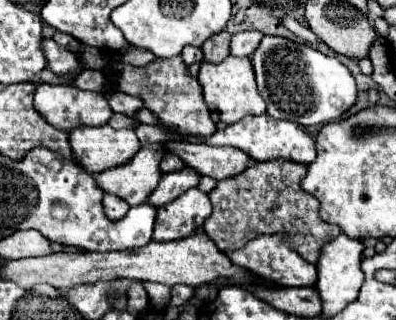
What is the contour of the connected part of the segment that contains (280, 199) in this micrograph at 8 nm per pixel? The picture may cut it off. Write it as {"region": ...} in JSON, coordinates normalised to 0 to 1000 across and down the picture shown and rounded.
{"region":[[[679,503],[644,509],[593,553],[548,566],[548,584],[528,603],[538,666],[518,684],[518,728],[558,784],[609,778],[624,753],[664,728],[715,728],[735,741],[730,759],[750,791],[765,791],[775,816],[795,822],[811,766],[851,741],[861,716],[806,678],[806,628],[760,591],[760,559],[770,541],[770,516],[740,516],[735,503]]]}

